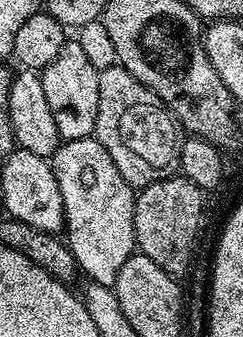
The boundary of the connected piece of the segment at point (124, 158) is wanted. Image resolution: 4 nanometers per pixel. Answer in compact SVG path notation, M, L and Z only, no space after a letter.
M117 64L109 69L100 70L100 78L98 79L98 119L96 120L96 132L94 134L96 141L102 143L102 147L106 147L106 155L110 155L110 159L114 159L114 167L118 167L118 171L122 171L122 175L126 179L126 183L133 187L143 187L150 183L158 183L167 177L177 176L180 167L180 142L182 140L182 129L172 113L162 103L162 99L154 91L150 91L150 87L146 87L138 79L134 79L134 75L130 75L130 71L126 71L124 66Z

